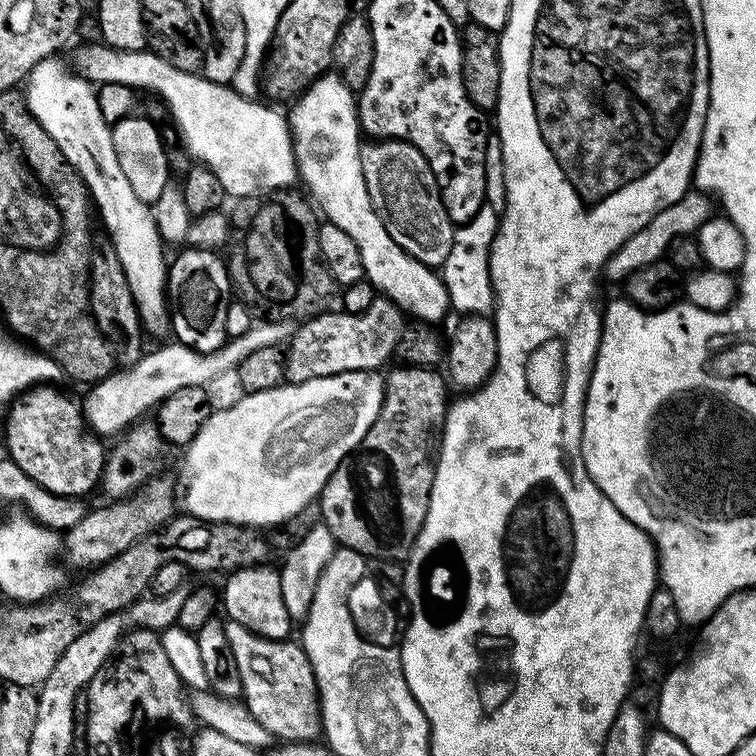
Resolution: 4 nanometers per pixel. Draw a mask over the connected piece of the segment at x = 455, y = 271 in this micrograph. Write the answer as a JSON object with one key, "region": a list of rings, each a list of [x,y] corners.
{"region":[[[488,203],[475,209],[466,223],[453,231],[450,254],[446,254],[446,262],[442,265],[442,279],[448,291],[449,305],[462,312],[460,314],[487,317],[493,311],[496,291],[490,278],[490,258],[497,231],[498,214]]]}

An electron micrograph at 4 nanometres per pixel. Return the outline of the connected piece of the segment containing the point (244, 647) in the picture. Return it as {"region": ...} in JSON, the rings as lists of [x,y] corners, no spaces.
{"region":[[[228,620],[224,624],[225,638],[228,640],[227,651],[232,654],[237,664],[237,672],[241,676],[243,688],[242,700],[247,710],[258,723],[280,742],[312,742],[321,735],[316,677],[312,675],[312,667],[308,656],[299,643],[291,644],[291,639],[269,640],[265,636],[252,632],[236,621]]]}

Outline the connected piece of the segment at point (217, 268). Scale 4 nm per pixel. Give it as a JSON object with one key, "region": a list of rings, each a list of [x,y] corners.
{"region":[[[184,246],[179,249],[180,253],[176,257],[171,257],[170,263],[167,265],[167,287],[166,296],[170,301],[170,308],[172,304],[172,332],[177,341],[186,346],[190,346],[195,352],[213,352],[218,350],[222,345],[224,345],[225,340],[229,339],[230,331],[228,332],[228,303],[232,304],[234,297],[232,295],[231,279],[228,276],[228,266],[225,257],[221,255],[219,251],[213,250],[211,248],[198,248],[191,246]]]}

